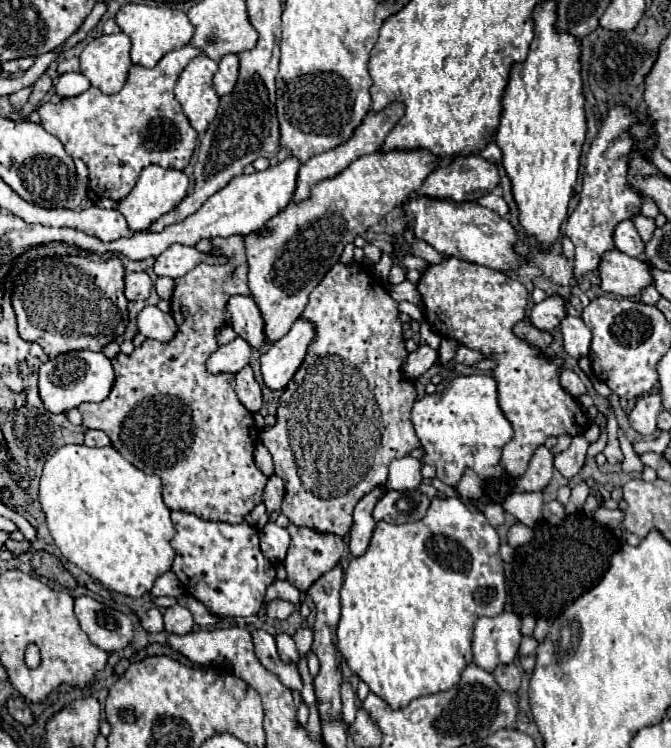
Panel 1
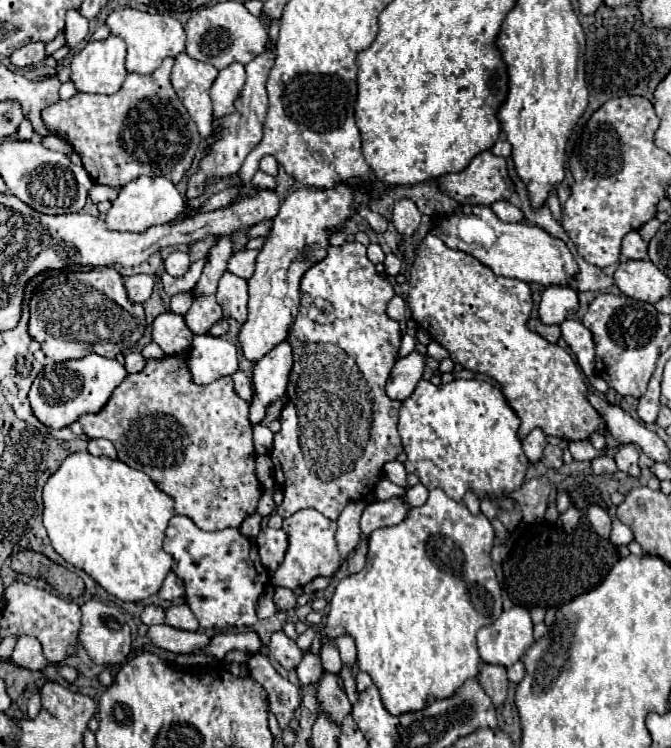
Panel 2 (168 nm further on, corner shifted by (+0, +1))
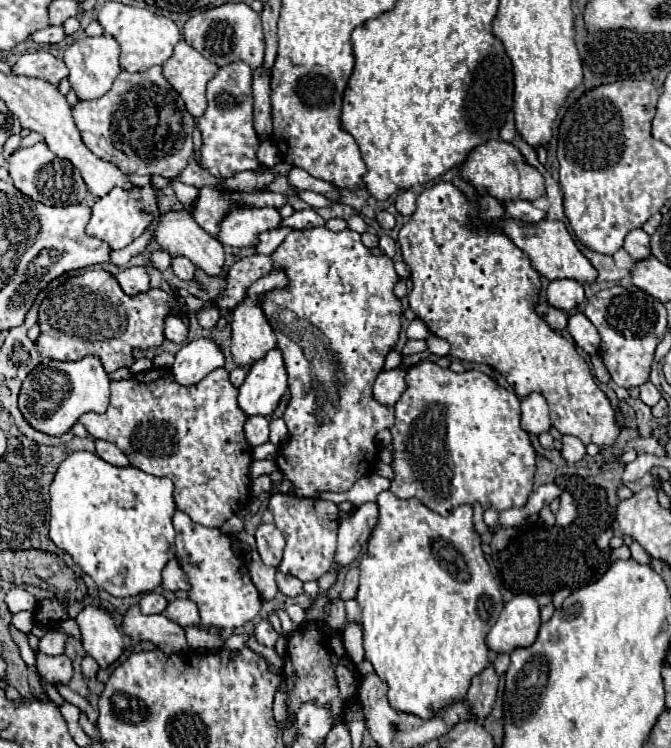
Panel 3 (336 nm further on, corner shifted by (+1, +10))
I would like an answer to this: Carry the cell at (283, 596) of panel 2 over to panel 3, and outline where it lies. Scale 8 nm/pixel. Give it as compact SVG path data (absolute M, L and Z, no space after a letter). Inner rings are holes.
M277 572L277 588L285 594L285 596L299 596L303 592L303 582L295 576L289 576L289 574L283 574L283 572Z

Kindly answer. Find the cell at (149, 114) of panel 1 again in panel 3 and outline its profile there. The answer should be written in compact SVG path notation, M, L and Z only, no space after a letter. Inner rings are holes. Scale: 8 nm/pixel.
M161 66L135 74L121 72L105 96L97 100L77 100L71 110L85 146L125 174L161 174L163 178L177 178L193 156L191 138L195 118L165 80Z

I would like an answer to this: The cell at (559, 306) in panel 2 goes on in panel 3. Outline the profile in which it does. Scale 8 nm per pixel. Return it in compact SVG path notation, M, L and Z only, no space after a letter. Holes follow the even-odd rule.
M553 280L547 288L547 302L565 312L581 304L583 298L583 286L577 280Z

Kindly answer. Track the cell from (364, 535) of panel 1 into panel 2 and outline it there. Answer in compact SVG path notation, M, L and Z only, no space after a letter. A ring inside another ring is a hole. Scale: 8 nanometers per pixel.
M362 539L360 545L356 547L356 551L352 553L352 559L348 561L348 575L354 575L354 573L358 573L364 567L366 551L368 551L368 543L366 543L366 539Z

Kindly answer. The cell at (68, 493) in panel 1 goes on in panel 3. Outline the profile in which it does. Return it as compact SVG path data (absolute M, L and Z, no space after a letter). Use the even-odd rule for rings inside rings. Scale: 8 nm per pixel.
M73 452L57 468L49 496L49 538L57 548L69 552L99 588L105 588L111 596L125 598L151 592L161 584L161 570L175 556L175 530L171 526L175 502L169 478L157 478L133 466L113 466L93 452Z

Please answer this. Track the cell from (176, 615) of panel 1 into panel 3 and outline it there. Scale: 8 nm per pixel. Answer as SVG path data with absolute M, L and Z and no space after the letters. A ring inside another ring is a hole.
M175 598L173 602L169 602L169 606L163 610L163 616L177 622L179 626L199 626L197 606L189 598L185 598L185 600Z

